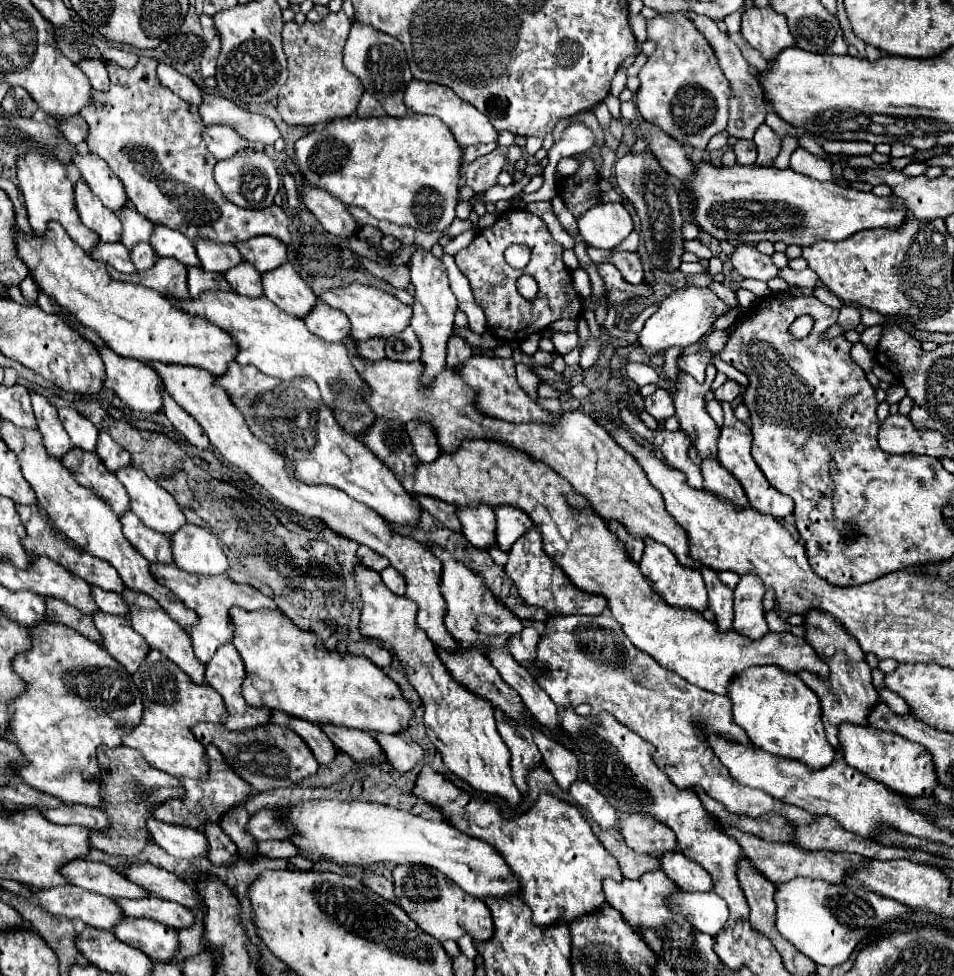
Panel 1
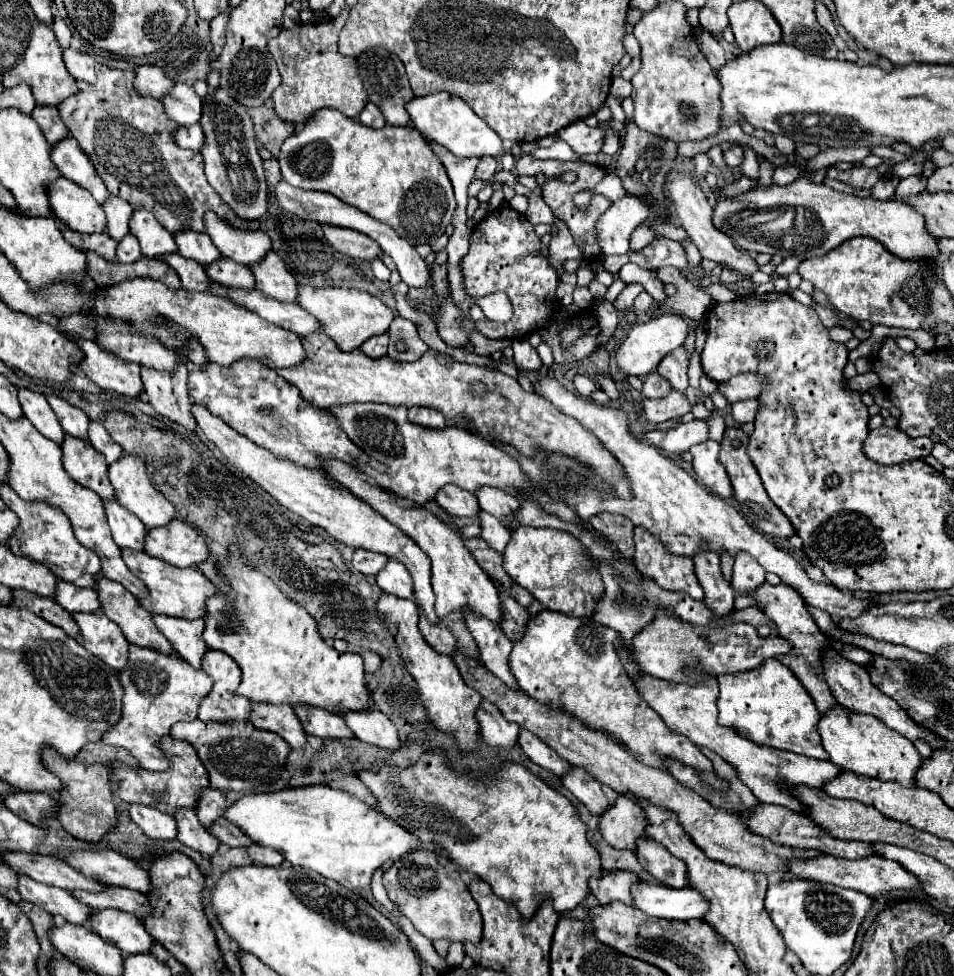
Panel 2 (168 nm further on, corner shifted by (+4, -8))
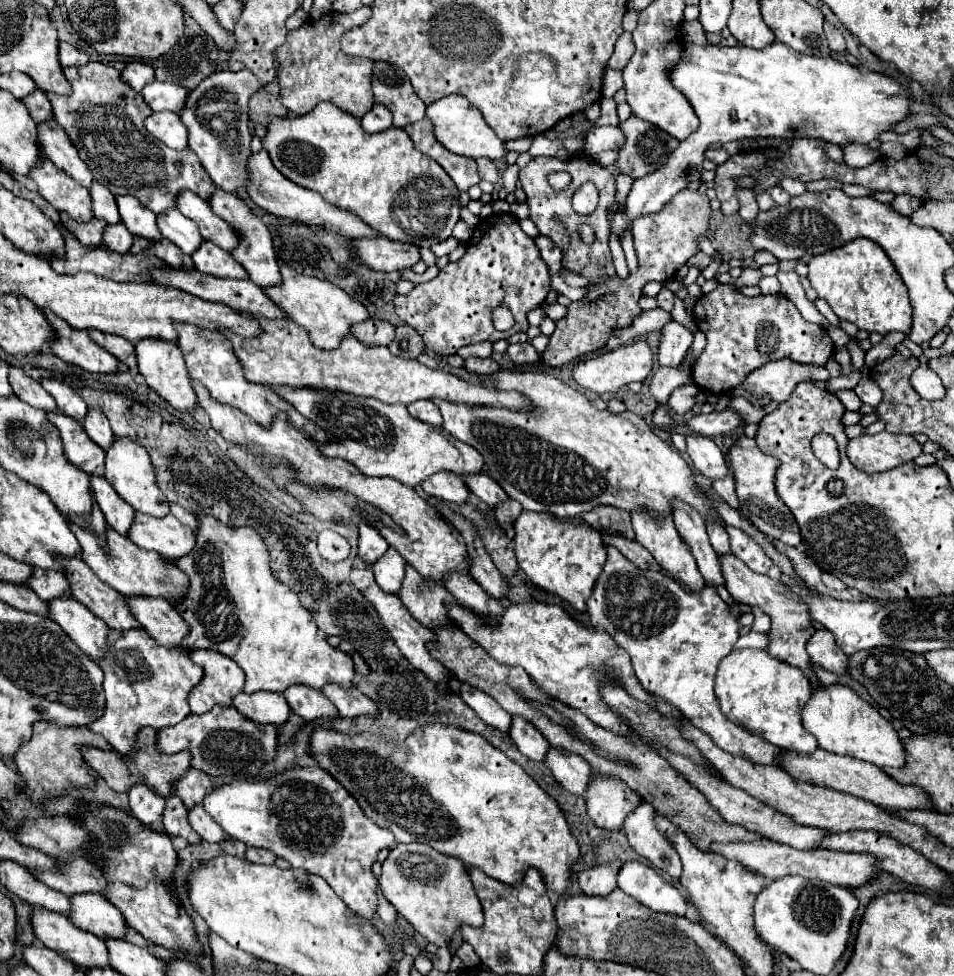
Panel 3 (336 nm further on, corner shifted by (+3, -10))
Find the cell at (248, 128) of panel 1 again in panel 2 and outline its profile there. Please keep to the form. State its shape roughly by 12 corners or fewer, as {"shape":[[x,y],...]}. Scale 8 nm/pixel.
{"shape":[[186,84],[162,100],[180,126],[200,122],[204,100]]}

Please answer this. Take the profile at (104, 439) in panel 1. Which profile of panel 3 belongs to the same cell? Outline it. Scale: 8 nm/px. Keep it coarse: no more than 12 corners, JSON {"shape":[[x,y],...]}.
{"shape":[[89,408],[83,428],[103,450],[115,440],[109,420]]}

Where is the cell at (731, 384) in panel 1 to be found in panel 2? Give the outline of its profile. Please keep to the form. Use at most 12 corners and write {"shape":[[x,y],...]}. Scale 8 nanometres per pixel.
{"shape":[[738,374],[718,390],[730,404],[758,398],[762,378]]}

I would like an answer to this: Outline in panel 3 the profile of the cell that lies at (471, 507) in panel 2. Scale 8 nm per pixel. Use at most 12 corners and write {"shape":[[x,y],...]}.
{"shape":[[437,472],[421,488],[445,502],[465,502],[463,476]]}

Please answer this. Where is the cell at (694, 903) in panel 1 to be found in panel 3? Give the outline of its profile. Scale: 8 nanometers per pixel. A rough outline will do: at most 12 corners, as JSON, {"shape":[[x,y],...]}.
{"shape":[[623,862],[617,886],[655,912],[685,916],[673,884],[643,862]]}

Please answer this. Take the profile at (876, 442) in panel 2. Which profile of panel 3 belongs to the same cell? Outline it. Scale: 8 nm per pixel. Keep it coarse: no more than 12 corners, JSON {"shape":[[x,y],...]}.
{"shape":[[863,434],[847,458],[867,474],[915,460],[921,444],[907,434]]}

